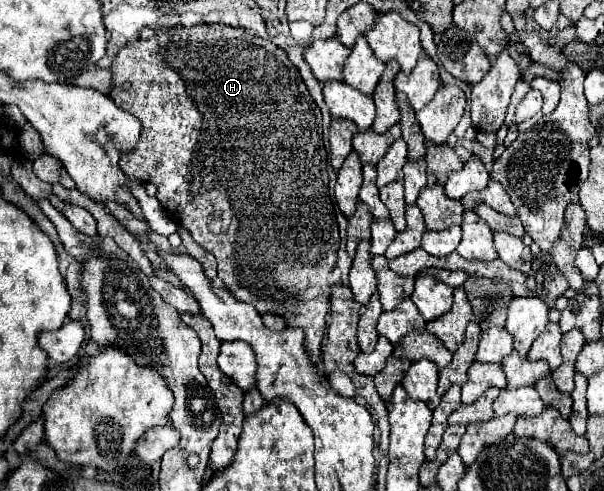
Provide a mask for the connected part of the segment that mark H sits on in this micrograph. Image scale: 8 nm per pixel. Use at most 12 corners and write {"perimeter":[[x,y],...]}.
{"perimeter":[[223,24],[125,44],[121,154],[229,292],[319,362],[321,110]]}

